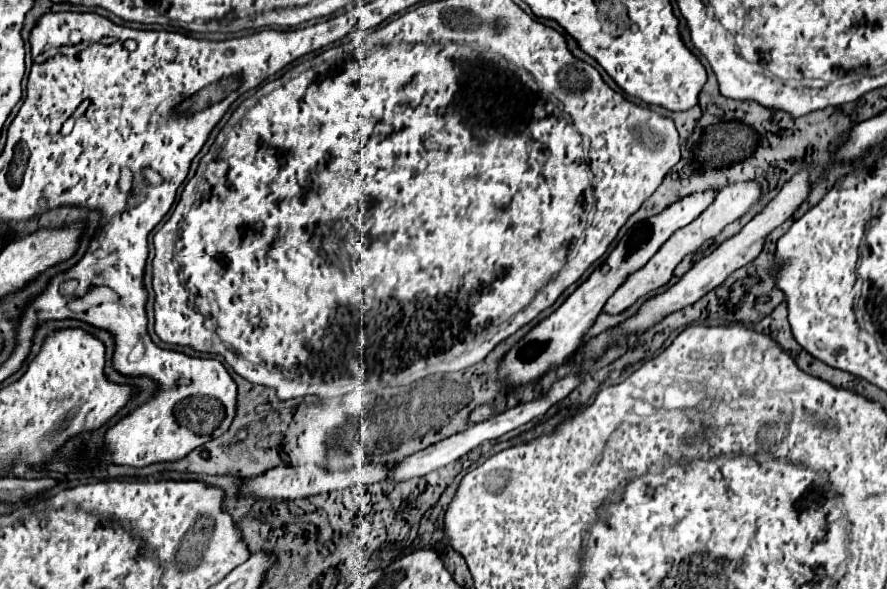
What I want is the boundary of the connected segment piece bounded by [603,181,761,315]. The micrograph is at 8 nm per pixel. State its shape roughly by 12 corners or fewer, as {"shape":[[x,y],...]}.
{"shape":[[755,181],[721,189],[607,299],[619,315],[667,285],[685,255],[759,201]]}

